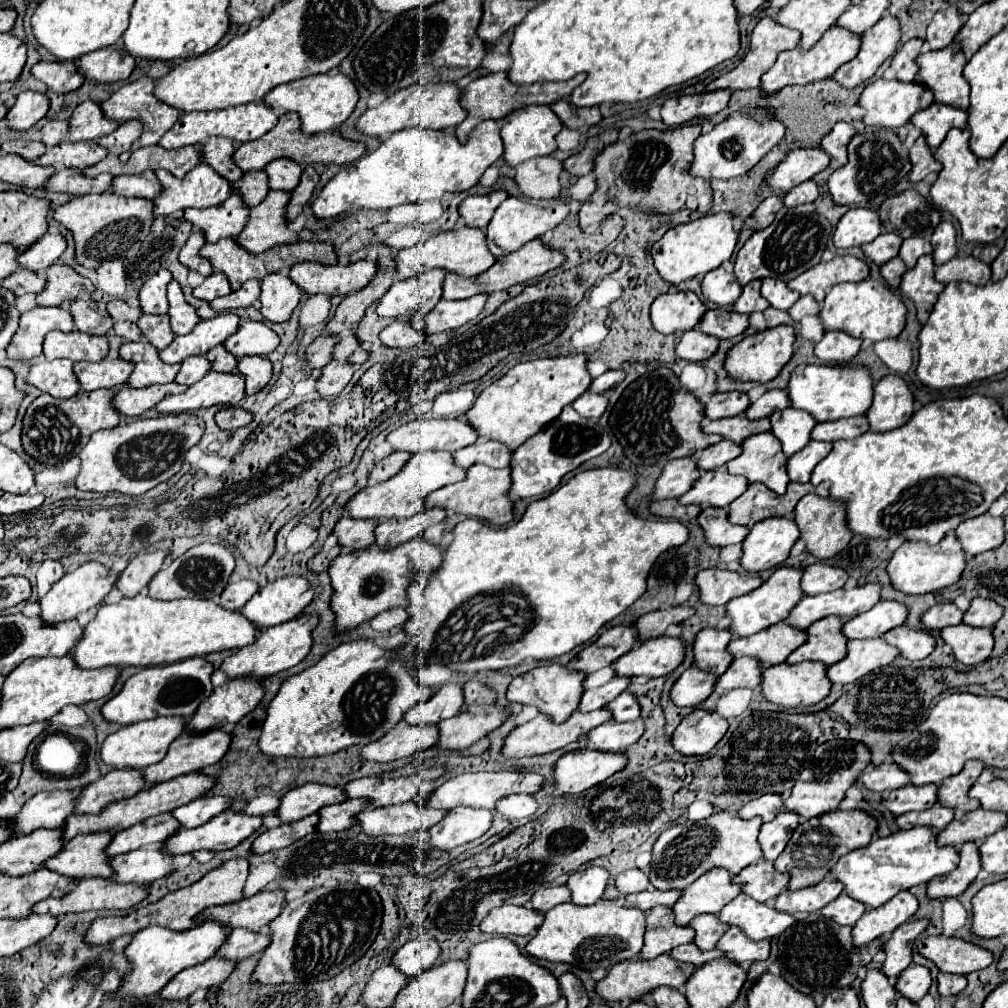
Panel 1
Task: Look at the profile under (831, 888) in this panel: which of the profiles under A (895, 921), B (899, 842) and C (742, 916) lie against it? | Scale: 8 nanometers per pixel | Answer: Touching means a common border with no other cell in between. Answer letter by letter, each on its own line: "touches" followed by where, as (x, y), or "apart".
A: apart
B: touches (838, 882)
C: touches (781, 911)

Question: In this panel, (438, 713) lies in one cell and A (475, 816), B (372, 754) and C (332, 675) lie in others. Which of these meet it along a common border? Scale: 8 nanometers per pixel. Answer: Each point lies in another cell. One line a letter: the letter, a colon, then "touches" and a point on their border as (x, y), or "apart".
A: apart
B: touches (419, 724)
C: touches (416, 704)

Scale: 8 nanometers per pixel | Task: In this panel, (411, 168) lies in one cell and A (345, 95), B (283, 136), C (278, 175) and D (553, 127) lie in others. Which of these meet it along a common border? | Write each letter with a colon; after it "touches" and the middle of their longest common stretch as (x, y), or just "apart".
A: apart
B: touches (353, 161)
C: apart
D: touches (501, 137)

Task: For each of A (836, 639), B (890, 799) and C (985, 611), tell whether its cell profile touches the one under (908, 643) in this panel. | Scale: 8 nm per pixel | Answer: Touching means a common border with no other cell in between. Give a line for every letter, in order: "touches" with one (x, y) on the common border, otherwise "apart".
A: apart
B: apart
C: apart

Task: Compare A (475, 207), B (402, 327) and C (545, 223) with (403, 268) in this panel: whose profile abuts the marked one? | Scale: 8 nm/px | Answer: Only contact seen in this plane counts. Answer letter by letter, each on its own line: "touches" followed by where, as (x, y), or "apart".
A: touches (475, 227)
B: apart
C: touches (488, 245)

